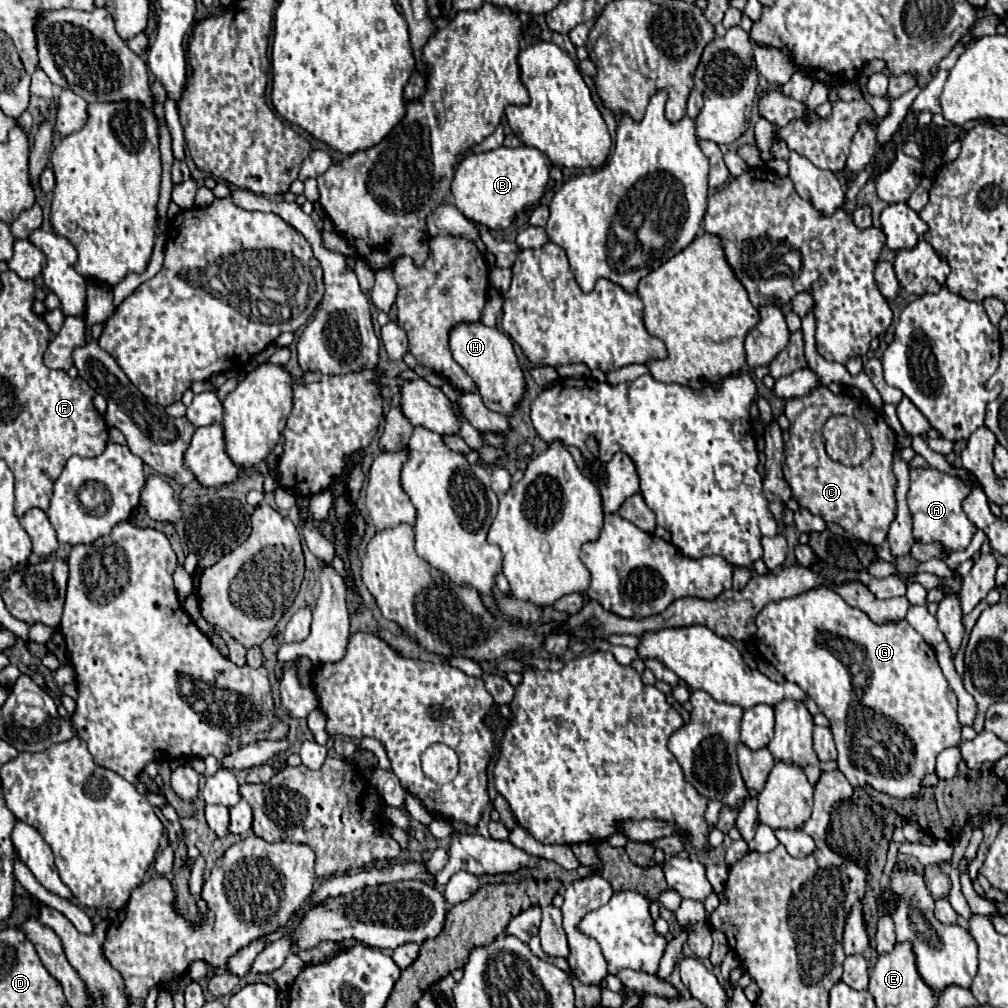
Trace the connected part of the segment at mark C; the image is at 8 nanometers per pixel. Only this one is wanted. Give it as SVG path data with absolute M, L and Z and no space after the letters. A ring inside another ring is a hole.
M826 386L816 388L808 396L790 398L786 402L784 414L790 420L790 440L786 442L786 462L784 462L784 478L792 488L792 498L812 514L824 518L828 524L838 524L852 536L872 546L878 546L886 540L890 522L896 516L896 498L894 486L896 478L892 472L892 460L896 452L896 434L886 424L882 412L876 412L862 404L852 394L832 394ZM830 416L854 416L860 418L868 428L874 450L868 460L860 466L844 466L834 462L826 450L822 440L822 426Z

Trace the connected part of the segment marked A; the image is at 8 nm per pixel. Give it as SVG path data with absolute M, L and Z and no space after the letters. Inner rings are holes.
M910 468L910 490L908 490L908 508L914 520L914 538L920 544L938 542L946 550L966 550L976 526L968 520L962 510L964 496L970 488L956 476L944 474L936 468Z

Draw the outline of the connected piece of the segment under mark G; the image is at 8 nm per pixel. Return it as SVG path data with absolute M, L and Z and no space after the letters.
M826 584L820 588L812 588L808 592L802 592L800 596L792 596L792 598L784 598L778 602L768 604L758 616L756 616L756 626L758 626L758 634L756 634L756 648L758 652L778 670L784 674L786 680L796 682L808 696L812 696L812 700L818 704L818 710L830 720L830 730L834 734L834 742L836 742L836 750L838 750L838 770L848 778L848 782L856 788L864 788L864 786L872 786L874 790L880 790L888 796L906 800L906 798L918 798L920 790L922 790L922 780L926 774L932 774L936 770L936 756L954 744L960 744L960 722L956 718L956 694L950 690L934 648L928 646L924 642L924 638L906 622L906 620L894 620L894 622L884 622L884 624L876 624L872 622L862 610L848 606L832 588L828 588Z

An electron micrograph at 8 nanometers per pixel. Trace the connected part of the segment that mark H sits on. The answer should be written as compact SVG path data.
M482 322L458 324L450 332L450 350L452 350L454 360L476 382L478 394L482 396L484 404L498 414L512 416L526 392L526 380L524 380L524 372L518 364L518 358L514 354L510 338L502 330L488 328Z

